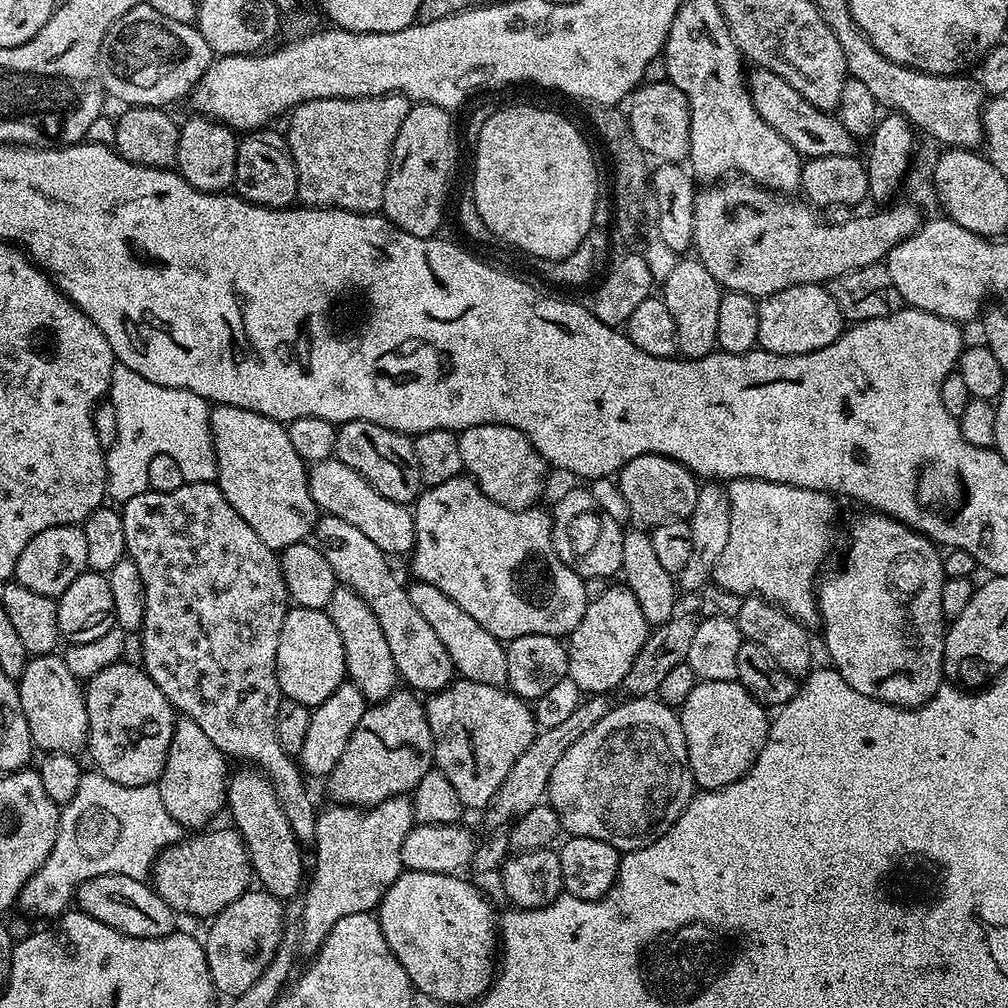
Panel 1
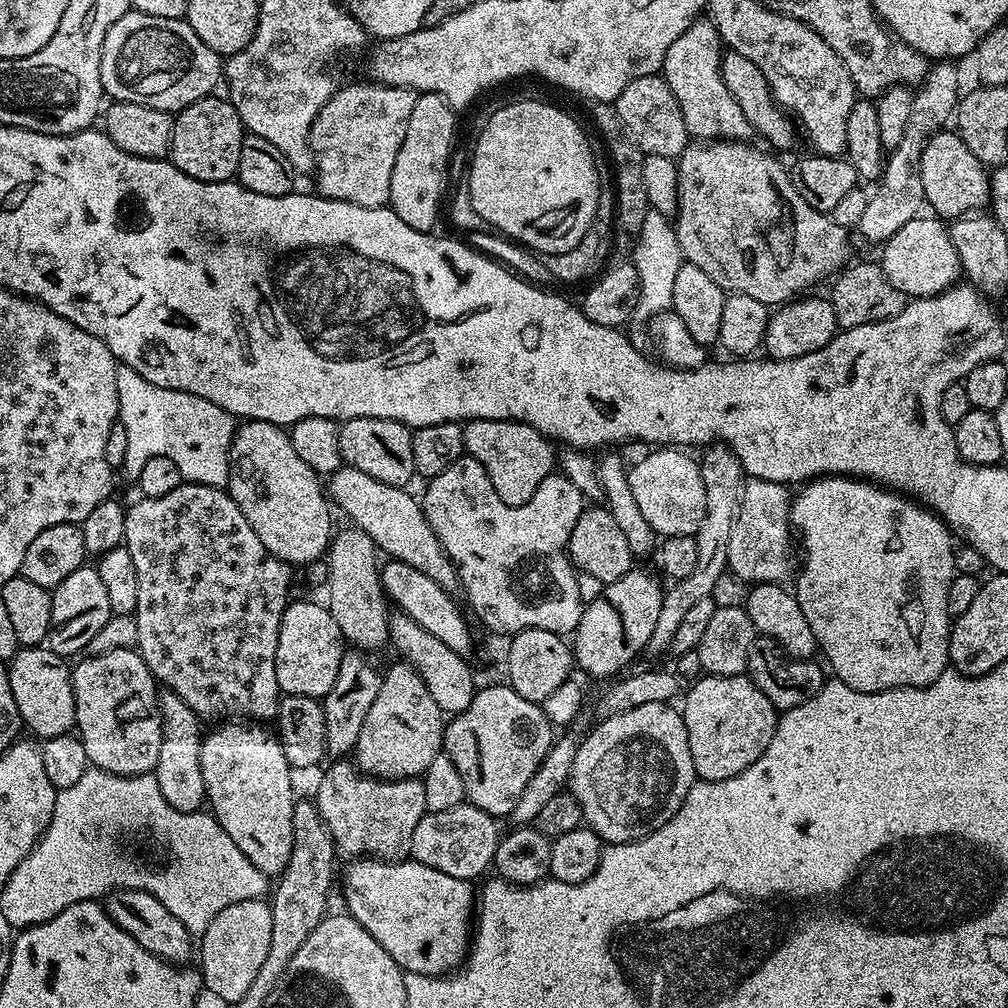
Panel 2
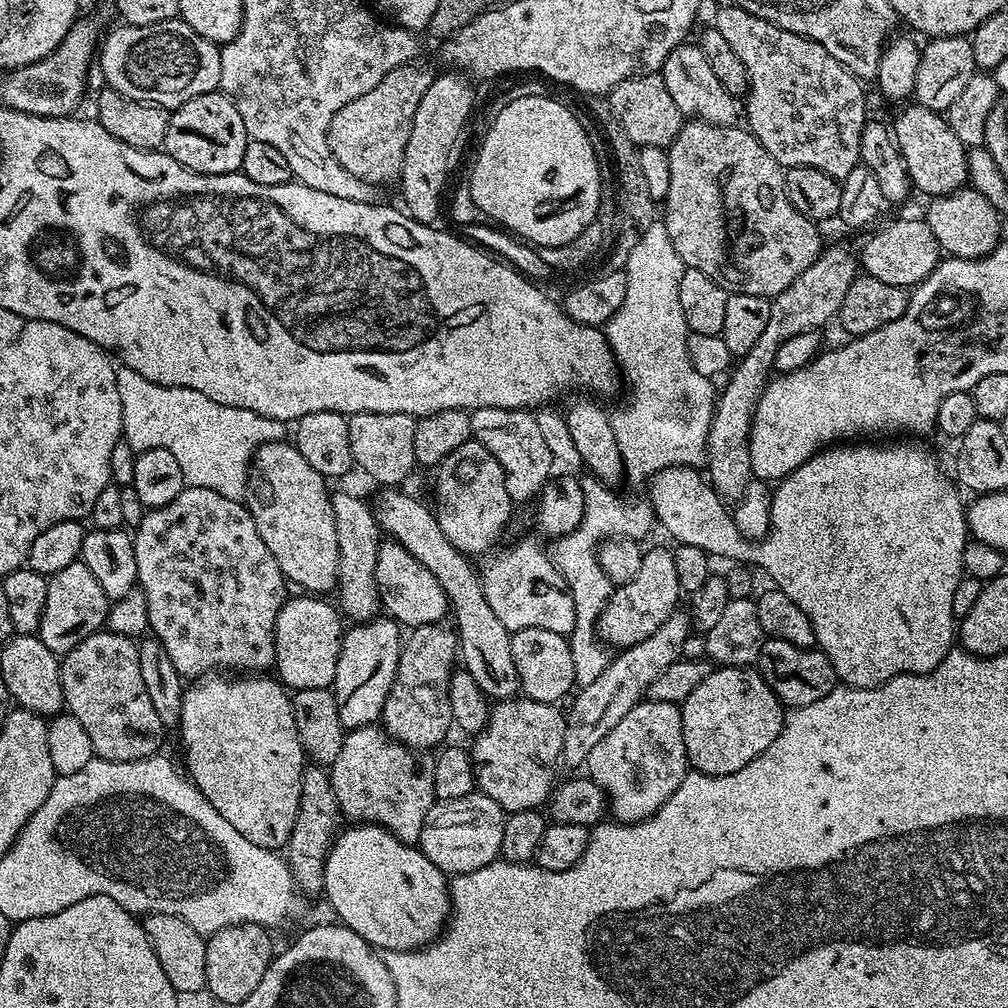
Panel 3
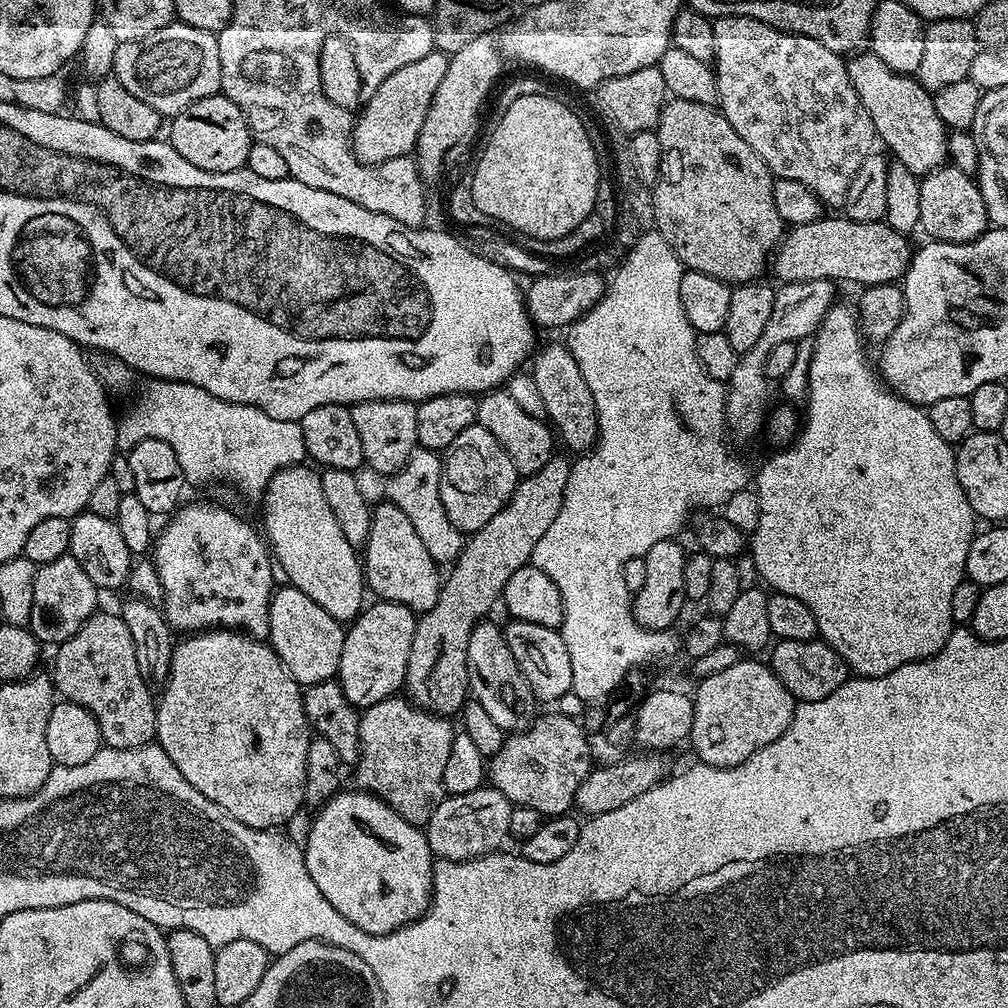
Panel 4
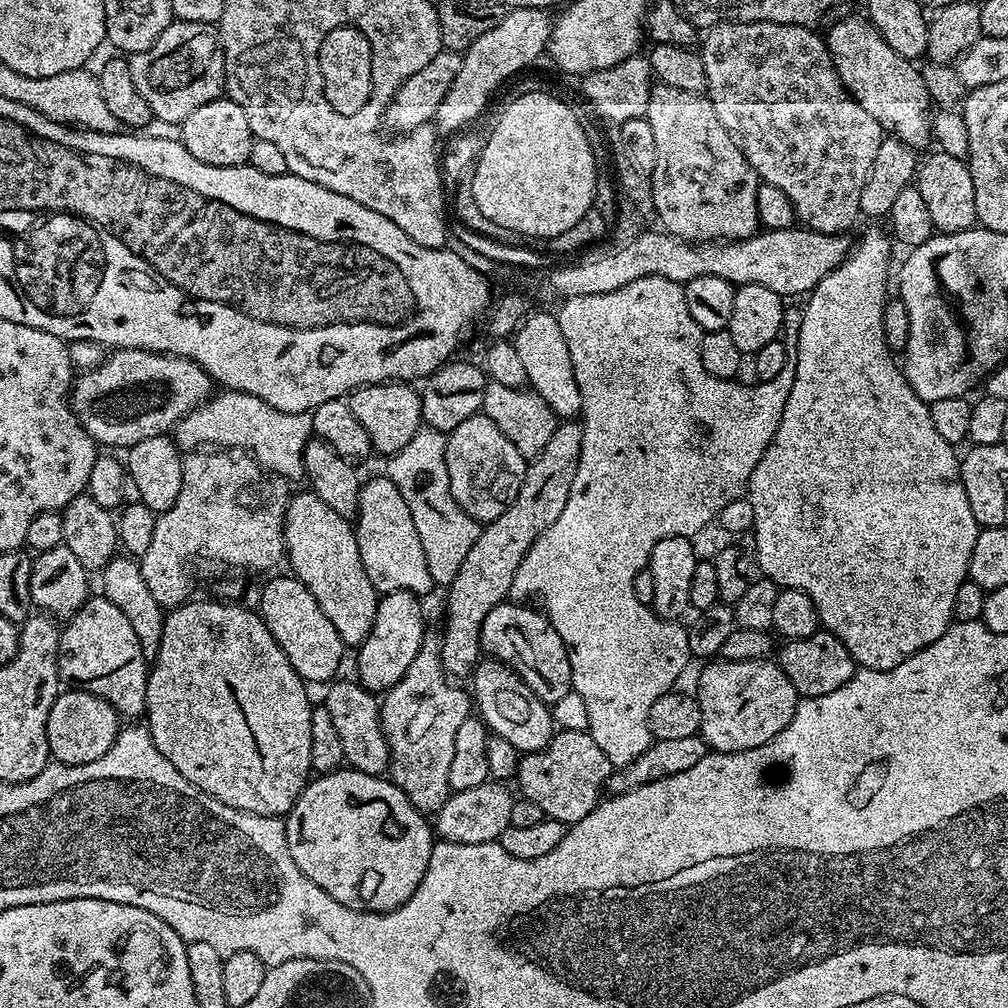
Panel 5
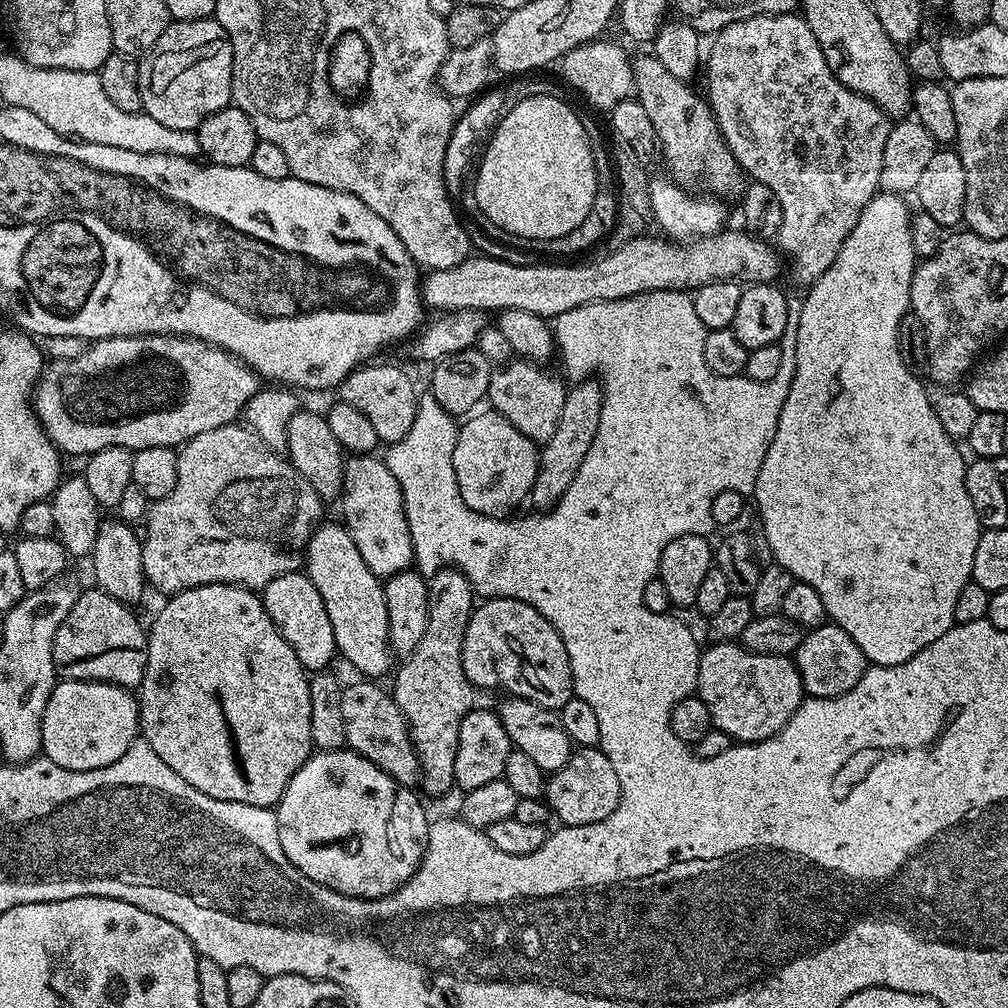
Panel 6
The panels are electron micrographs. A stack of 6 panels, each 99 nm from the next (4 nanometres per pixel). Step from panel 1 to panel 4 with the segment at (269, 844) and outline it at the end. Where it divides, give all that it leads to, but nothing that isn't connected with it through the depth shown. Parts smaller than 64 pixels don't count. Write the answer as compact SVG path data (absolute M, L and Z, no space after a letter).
M217 626L211 630L185 635L181 640L184 641L181 644L179 641L172 649L168 678L162 684L164 693L161 696L159 693L156 700L155 743L159 744L162 750L166 750L170 762L174 762L174 766L178 766L178 770L182 770L182 778L186 778L186 782L190 782L190 786L194 786L194 790L198 790L198 794L206 794L206 798L210 798L210 802L217 804L223 812L251 828L283 829L285 827L283 824L287 820L294 819L299 808L305 807L306 750L310 739L310 729L304 713L302 685L286 670L286 666L278 658L271 643L258 640L243 631Z

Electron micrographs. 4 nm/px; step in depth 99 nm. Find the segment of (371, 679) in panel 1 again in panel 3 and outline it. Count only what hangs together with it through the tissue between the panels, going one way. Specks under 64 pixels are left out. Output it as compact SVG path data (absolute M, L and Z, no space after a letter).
M352 492L331 493L334 510L334 530L338 542L338 574L336 583L340 592L338 608L349 621L375 620L381 611L378 594L378 578L374 578L374 566L378 566L378 550L382 543L380 523L372 513L371 503Z

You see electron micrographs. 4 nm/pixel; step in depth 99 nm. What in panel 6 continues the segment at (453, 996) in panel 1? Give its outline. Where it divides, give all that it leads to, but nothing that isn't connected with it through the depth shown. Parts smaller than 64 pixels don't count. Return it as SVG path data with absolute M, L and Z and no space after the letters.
M347 747L329 752L313 751L294 778L290 778L279 804L274 808L282 854L286 854L293 866L306 874L306 878L338 894L363 900L390 896L416 873L426 850L430 816L424 813L416 794L413 789L405 788L378 770L374 762Z

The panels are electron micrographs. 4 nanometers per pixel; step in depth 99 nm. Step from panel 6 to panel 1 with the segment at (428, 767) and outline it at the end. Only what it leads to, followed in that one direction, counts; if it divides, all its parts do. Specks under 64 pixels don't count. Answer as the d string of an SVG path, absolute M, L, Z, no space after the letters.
M407 795L395 796L373 808L337 803L331 807L316 818L316 873L311 873L307 881L304 910L298 917L300 950L304 954L315 954L346 914L379 909L386 890L405 871L402 842L414 826L412 801Z

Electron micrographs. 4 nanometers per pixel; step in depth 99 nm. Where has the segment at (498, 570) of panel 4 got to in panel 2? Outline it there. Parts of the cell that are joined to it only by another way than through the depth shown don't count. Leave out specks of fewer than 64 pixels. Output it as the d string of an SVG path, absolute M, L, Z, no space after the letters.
M395 663L389 666L388 673L381 675L378 698L366 710L366 722L362 722L354 749L354 763L365 776L410 780L423 777L426 766L441 755L446 713L434 702L426 682L422 682L411 664Z

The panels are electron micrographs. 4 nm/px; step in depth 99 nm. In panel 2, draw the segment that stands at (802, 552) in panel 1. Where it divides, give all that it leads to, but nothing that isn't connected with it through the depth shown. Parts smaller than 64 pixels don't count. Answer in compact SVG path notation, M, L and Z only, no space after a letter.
M755 478L745 479L744 493L740 499L740 509L736 515L736 521L734 526L730 530L730 550L728 551L728 571L735 575L737 578L742 579L749 586L754 584L779 584L787 581L793 575L794 572L794 560L792 564L792 544L794 548L794 529L790 523L790 492L789 489L783 484L778 482L770 482L769 480L758 480Z

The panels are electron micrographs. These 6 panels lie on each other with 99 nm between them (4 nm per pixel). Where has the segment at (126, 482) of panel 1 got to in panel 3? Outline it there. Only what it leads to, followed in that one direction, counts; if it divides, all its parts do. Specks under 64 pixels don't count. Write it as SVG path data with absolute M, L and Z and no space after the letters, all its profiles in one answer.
M123 366L117 367L116 381L122 398L122 439L138 454L155 448L170 450L178 458L189 488L214 490L222 498L243 501L248 491L248 464L254 453L271 440L285 439L281 421L254 414L254 410L222 406L198 390L155 384Z

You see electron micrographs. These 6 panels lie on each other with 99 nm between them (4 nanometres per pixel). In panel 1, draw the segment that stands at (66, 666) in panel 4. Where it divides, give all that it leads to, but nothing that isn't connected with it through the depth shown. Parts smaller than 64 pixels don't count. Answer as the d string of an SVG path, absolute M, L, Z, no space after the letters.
M121 662L106 666L106 670L98 670L98 674L94 674L94 678L87 681L84 701L88 719L86 752L87 755L92 755L92 760L96 763L93 764L95 771L110 778L110 782L118 782L122 786L156 784L168 757L178 716L166 694L162 694L162 690L154 686L143 667L139 663Z

